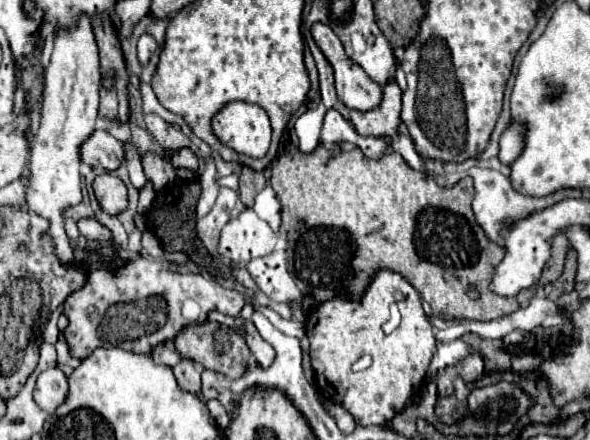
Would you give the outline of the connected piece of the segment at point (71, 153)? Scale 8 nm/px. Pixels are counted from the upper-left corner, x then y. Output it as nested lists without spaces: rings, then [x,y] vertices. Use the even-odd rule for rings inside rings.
[[[80,17],[76,29],[60,29],[54,37],[54,51],[44,75],[42,91],[42,117],[40,127],[32,135],[30,149],[30,175],[26,185],[28,211],[48,219],[48,237],[52,239],[58,261],[70,265],[74,253],[64,231],[64,211],[82,201],[80,191],[80,145],[94,133],[98,117],[98,91],[100,91],[100,57],[92,31],[92,21]]]

